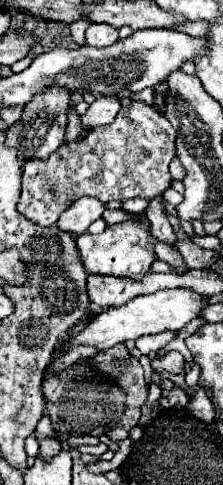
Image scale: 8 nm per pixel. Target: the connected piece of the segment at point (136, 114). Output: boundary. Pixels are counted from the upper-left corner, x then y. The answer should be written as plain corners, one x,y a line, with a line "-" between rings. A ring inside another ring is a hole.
134,101
130,107
122,107
110,125
88,131
80,141
62,143
48,159
26,161
18,211
30,221
50,227
58,221
60,213
82,195
96,197
102,203
132,197
152,199
170,187
172,177
168,165
176,155
174,139
176,131
162,113
152,105

